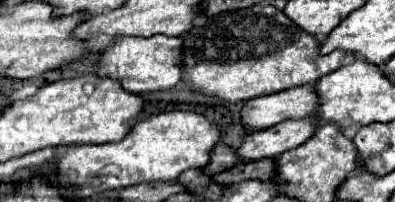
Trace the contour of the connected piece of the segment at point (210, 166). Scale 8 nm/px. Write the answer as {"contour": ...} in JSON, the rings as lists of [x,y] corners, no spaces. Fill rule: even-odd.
{"contour":[[[216,144],[210,152],[210,162],[202,168],[204,174],[214,176],[218,172],[224,172],[226,168],[232,168],[234,164],[238,164],[238,156],[234,156],[234,148],[228,148],[224,144]]]}

